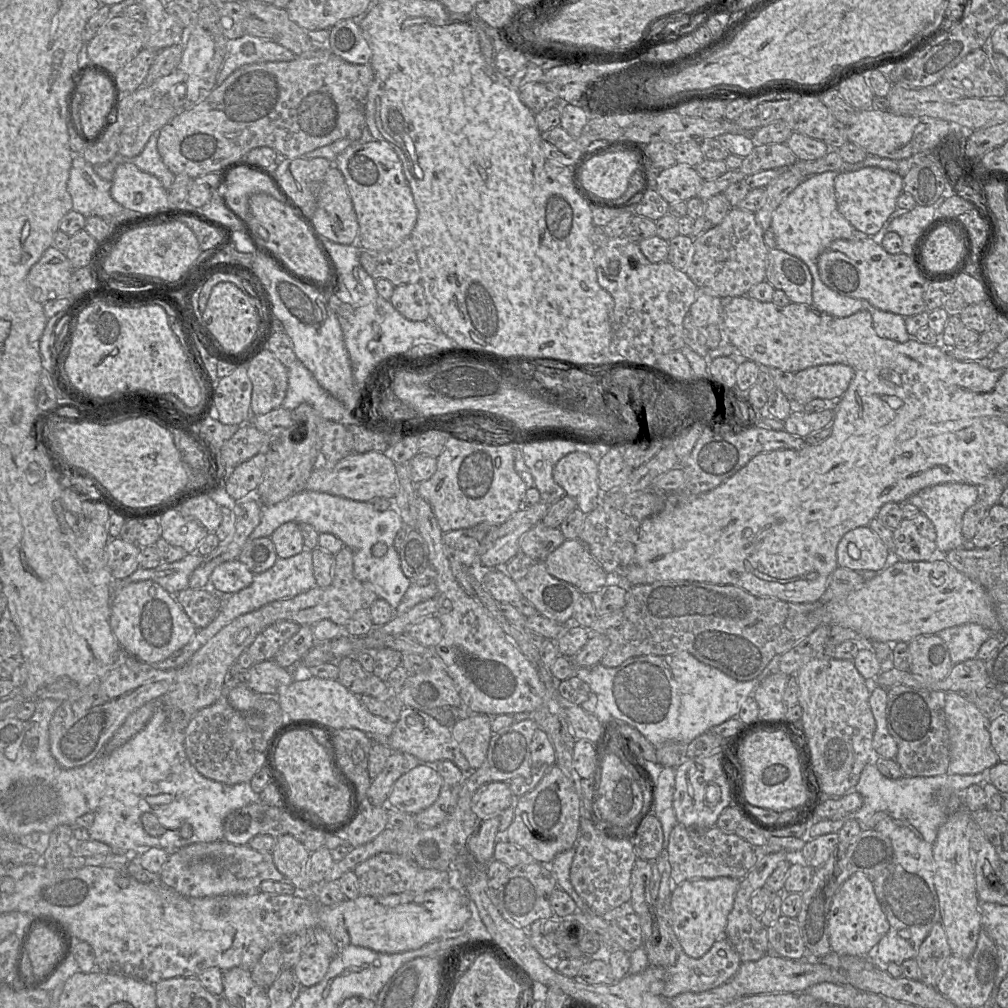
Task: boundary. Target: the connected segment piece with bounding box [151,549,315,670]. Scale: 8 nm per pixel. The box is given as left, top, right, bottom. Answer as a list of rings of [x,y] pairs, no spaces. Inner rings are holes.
[[[304,549],[297,555],[288,558],[278,558],[271,568],[265,572],[255,574],[250,586],[231,595],[221,595],[221,608],[216,618],[207,627],[199,629],[191,641],[183,648],[174,652],[167,659],[151,665],[161,670],[181,668],[202,646],[237,617],[253,612],[270,602],[293,598],[313,588],[315,586],[315,578],[312,569],[311,551]]]

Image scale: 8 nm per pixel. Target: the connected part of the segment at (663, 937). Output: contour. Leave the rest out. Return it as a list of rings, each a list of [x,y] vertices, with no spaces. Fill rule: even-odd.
[[[637,859],[631,872],[630,904],[639,917],[642,932],[642,946],[646,951],[649,965],[663,970],[664,988],[661,996],[671,999],[681,993],[705,992],[729,982],[738,972],[741,960],[731,943],[724,937],[714,942],[712,947],[700,958],[688,956],[682,949],[672,926],[656,911],[655,901],[650,894],[652,871],[647,860]]]

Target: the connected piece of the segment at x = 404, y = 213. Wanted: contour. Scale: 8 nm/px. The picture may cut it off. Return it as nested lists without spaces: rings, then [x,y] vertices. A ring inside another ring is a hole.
[[[380,141],[353,144],[332,162],[343,174],[359,224],[356,245],[361,250],[388,251],[410,237],[417,208],[396,152]]]

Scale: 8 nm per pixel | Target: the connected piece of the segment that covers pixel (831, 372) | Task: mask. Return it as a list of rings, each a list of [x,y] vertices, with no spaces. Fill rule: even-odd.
[[[823,364],[794,374],[795,393],[793,404],[802,408],[809,401],[820,398],[833,404],[848,389],[854,370],[845,364]]]

